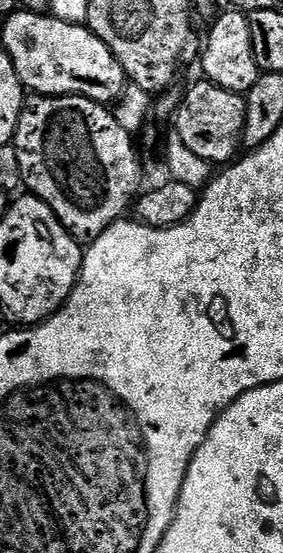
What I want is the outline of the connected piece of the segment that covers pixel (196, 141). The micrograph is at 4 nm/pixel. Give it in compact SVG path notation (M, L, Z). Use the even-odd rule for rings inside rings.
M200 79L197 85L189 87L188 94L176 113L174 131L182 137L186 147L194 151L194 155L211 162L213 166L220 167L231 162L241 152L245 123L245 94L226 91L207 79Z

